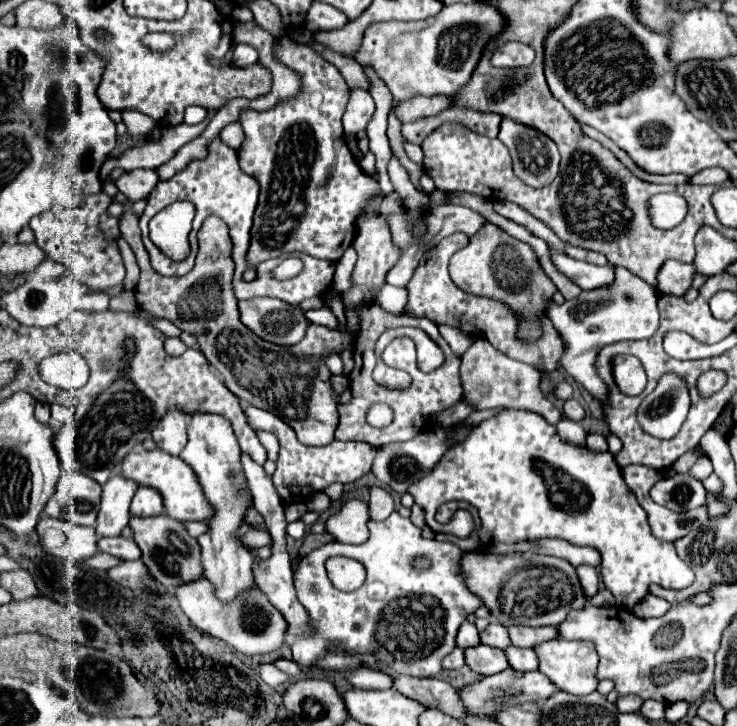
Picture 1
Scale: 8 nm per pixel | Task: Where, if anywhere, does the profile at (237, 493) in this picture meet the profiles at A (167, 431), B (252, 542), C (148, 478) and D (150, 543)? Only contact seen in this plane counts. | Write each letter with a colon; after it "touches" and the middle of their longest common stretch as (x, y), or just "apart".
A: touches (186, 435)
B: touches (244, 545)
C: touches (201, 486)
D: touches (200, 557)

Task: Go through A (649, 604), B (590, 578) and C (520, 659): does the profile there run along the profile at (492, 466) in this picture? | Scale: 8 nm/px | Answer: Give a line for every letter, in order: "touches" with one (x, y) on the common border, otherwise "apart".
A: touches (640, 601)
B: touches (598, 576)
C: apart

